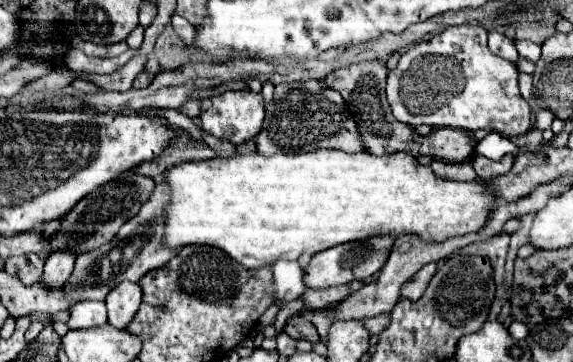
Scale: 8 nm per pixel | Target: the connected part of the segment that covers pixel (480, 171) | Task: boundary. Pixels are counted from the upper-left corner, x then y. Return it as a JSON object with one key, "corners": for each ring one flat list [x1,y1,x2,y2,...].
{"corners":[[512,153,502,157,500,161,490,161,490,159,482,157,482,155,476,155,472,159,472,167,474,167,474,171,476,171,476,175,480,179,494,179,498,175,504,175,504,173,510,171,512,163,514,163,514,155]]}

